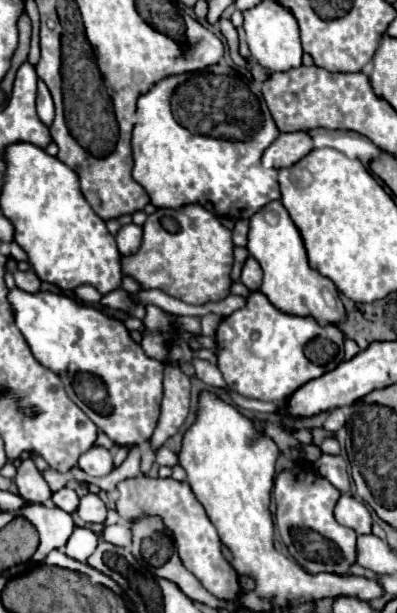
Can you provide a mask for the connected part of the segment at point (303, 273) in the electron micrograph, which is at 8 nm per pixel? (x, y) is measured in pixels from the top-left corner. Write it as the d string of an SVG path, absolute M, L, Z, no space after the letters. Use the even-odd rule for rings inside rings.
M280 200L268 203L248 220L248 224L250 232L246 250L252 258L258 260L264 272L260 292L264 292L278 310L298 316L314 316L320 324L328 322L338 324L342 318L346 318L334 282L330 282L330 278L324 278L314 268L310 268L304 240Z

